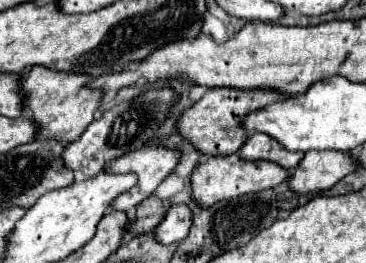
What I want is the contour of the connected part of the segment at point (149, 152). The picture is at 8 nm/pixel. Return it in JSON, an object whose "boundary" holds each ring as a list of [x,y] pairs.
{"boundary":[[[143,147],[133,153],[121,155],[121,159],[111,161],[105,171],[137,175],[137,185],[117,195],[117,199],[113,199],[111,203],[111,209],[133,213],[133,207],[137,207],[137,203],[147,199],[151,191],[175,169],[179,157],[181,157],[179,151],[167,147]]]}

